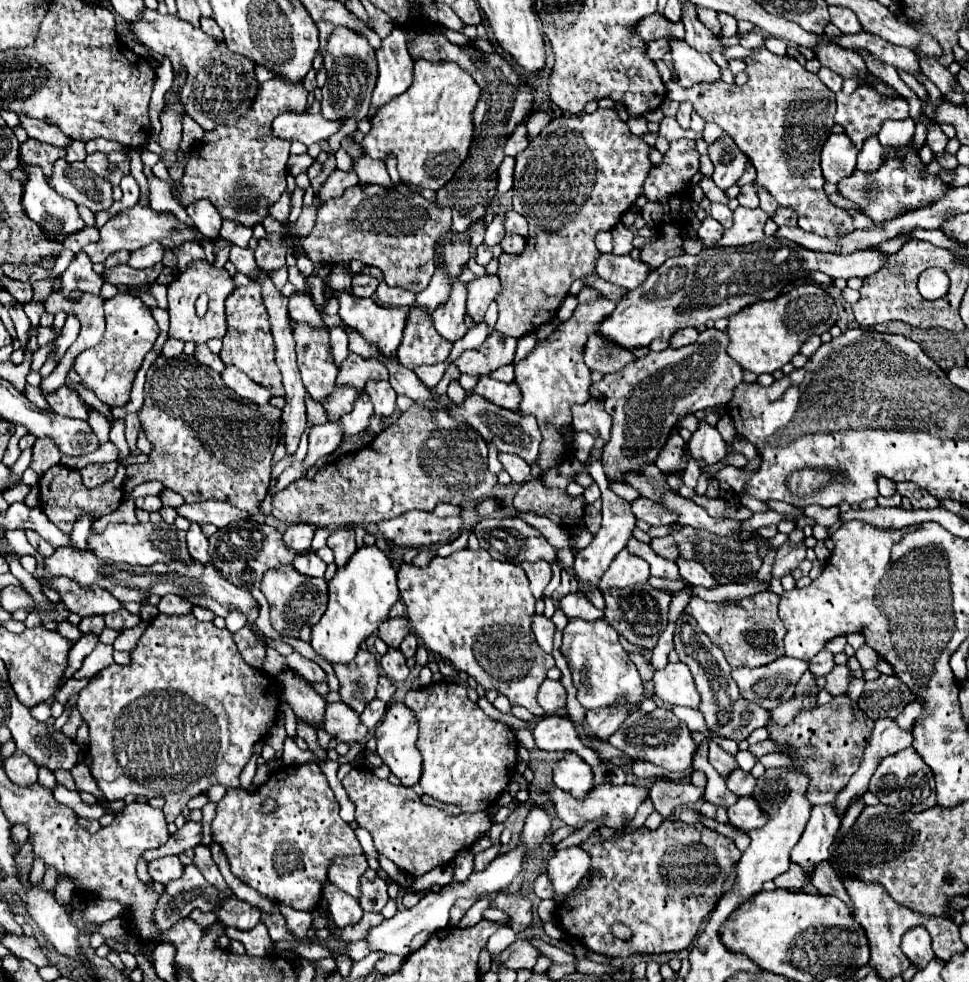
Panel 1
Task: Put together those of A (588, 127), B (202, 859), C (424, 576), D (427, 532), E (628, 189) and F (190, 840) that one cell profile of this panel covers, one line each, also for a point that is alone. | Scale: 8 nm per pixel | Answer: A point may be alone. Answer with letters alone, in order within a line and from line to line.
A E
B
C
D
F

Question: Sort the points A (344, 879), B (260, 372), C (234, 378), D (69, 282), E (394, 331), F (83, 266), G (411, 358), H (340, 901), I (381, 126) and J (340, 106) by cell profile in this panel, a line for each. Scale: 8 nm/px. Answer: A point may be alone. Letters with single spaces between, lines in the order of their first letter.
A
B
C
D F
E
G
H
I
J

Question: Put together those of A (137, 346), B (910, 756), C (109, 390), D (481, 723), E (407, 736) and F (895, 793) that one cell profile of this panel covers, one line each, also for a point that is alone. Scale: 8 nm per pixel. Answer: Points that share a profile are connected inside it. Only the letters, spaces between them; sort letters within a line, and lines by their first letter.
A C
B F
D
E

